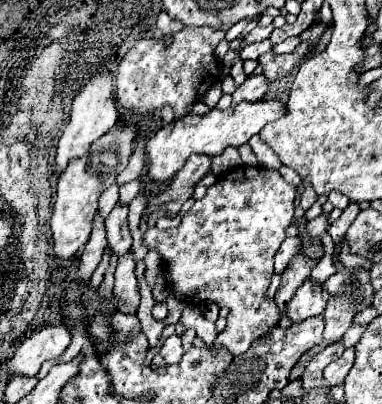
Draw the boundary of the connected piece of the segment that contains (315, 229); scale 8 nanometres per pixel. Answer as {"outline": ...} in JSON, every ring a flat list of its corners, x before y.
{"outline":[[320,214,318,218,310,220,308,226,306,226,306,230,308,230,310,236,320,236,322,232,328,230,328,216,326,216,326,214]]}

